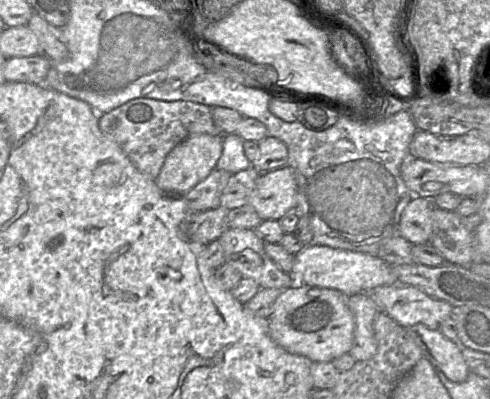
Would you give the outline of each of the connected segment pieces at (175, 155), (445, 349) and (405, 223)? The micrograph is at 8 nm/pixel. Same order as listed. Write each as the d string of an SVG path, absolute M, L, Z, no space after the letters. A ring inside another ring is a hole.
M209 134L193 135L174 147L166 156L155 183L166 194L184 195L204 180L214 169L222 154L223 137Z
M422 324L406 328L434 367L440 369L449 380L463 382L470 371L459 343L447 339L439 329L429 329Z
M415 196L401 215L400 236L413 245L430 243L434 207L432 200Z

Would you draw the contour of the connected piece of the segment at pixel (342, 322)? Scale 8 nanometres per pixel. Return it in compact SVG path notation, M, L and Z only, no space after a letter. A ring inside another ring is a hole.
M297 283L281 292L268 317L269 333L272 340L290 353L308 358L311 362L329 362L349 353L354 338L354 318L348 307L349 296L329 288Z

